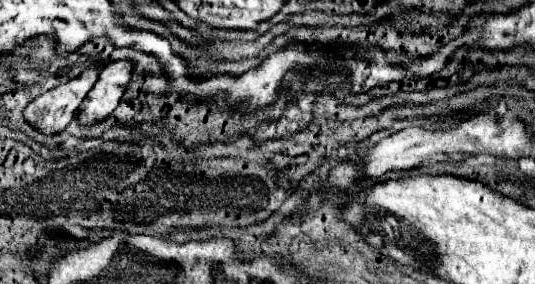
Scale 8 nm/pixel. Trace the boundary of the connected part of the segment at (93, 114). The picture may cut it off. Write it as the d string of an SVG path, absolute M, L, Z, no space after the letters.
M111 60L101 68L99 80L89 90L87 98L79 108L79 118L83 124L103 120L117 108L133 76L133 68L133 60Z

